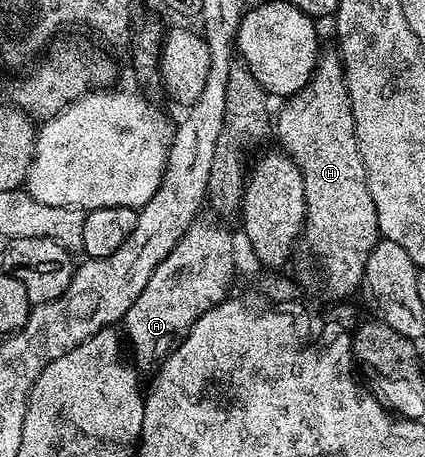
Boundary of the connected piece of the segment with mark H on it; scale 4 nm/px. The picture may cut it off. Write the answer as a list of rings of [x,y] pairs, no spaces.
[[[330,51],[330,53],[322,52],[317,58],[317,66],[313,72],[313,78],[304,85],[299,92],[293,97],[288,98],[284,102],[285,105],[281,110],[276,110],[275,113],[275,135],[277,131],[277,141],[282,150],[288,153],[296,165],[301,168],[301,174],[303,175],[303,187],[305,188],[305,227],[301,231],[301,236],[295,246],[295,260],[292,262],[292,272],[295,274],[295,280],[301,286],[302,290],[306,294],[318,293],[319,296],[325,300],[325,303],[344,302],[349,299],[353,292],[357,288],[362,288],[365,279],[365,264],[367,263],[368,256],[371,255],[372,249],[375,248],[379,240],[379,234],[377,231],[377,212],[375,211],[375,205],[371,199],[371,191],[369,190],[369,184],[367,183],[367,175],[365,174],[365,168],[363,167],[363,159],[361,158],[361,152],[359,151],[359,143],[357,142],[357,136],[355,135],[355,119],[353,118],[353,112],[351,111],[351,99],[349,98],[349,92],[345,86],[345,70],[341,68],[341,58],[336,52]]]

